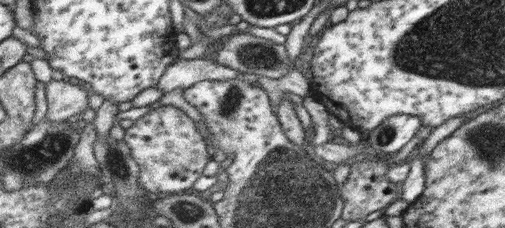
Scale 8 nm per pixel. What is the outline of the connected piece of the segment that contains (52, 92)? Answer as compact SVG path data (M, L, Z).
M51 80L46 84L48 102L46 118L52 122L68 121L90 113L88 94L68 80Z

